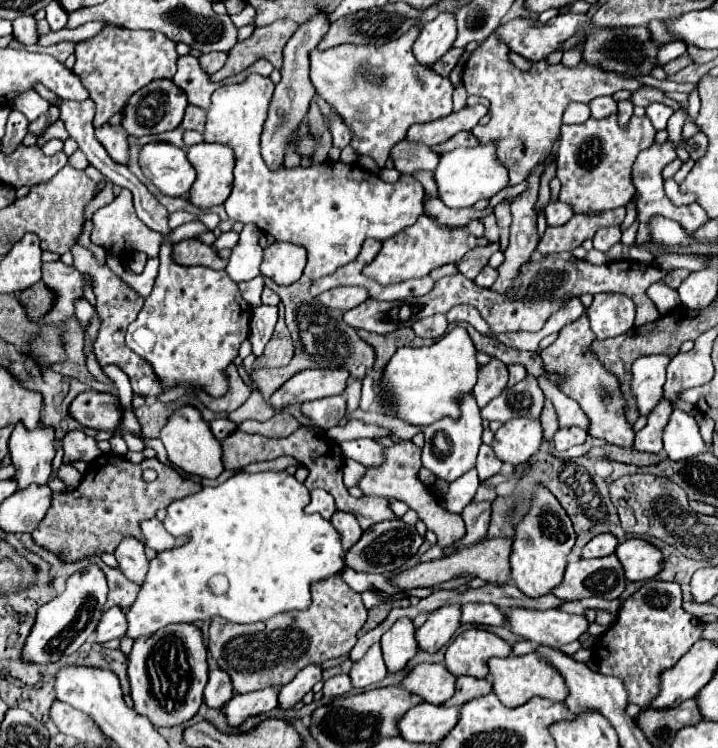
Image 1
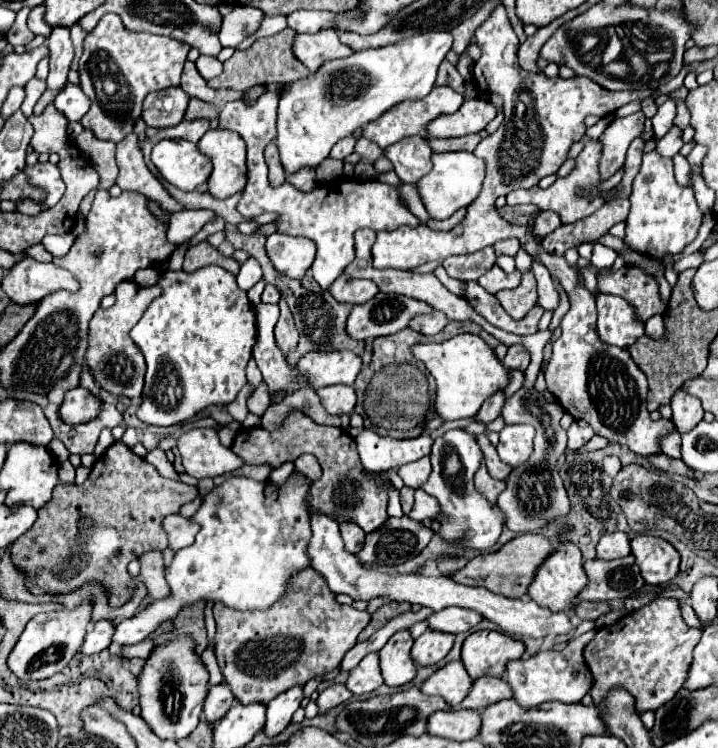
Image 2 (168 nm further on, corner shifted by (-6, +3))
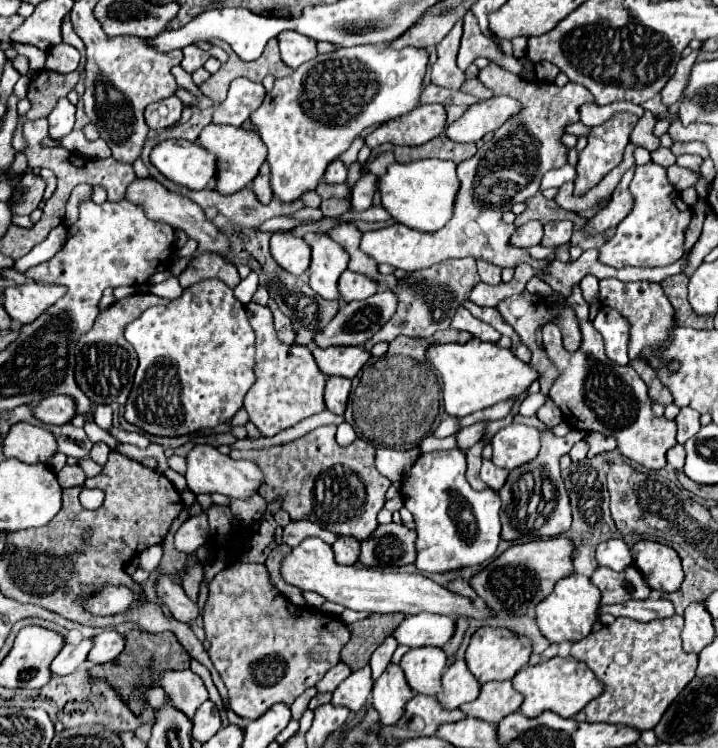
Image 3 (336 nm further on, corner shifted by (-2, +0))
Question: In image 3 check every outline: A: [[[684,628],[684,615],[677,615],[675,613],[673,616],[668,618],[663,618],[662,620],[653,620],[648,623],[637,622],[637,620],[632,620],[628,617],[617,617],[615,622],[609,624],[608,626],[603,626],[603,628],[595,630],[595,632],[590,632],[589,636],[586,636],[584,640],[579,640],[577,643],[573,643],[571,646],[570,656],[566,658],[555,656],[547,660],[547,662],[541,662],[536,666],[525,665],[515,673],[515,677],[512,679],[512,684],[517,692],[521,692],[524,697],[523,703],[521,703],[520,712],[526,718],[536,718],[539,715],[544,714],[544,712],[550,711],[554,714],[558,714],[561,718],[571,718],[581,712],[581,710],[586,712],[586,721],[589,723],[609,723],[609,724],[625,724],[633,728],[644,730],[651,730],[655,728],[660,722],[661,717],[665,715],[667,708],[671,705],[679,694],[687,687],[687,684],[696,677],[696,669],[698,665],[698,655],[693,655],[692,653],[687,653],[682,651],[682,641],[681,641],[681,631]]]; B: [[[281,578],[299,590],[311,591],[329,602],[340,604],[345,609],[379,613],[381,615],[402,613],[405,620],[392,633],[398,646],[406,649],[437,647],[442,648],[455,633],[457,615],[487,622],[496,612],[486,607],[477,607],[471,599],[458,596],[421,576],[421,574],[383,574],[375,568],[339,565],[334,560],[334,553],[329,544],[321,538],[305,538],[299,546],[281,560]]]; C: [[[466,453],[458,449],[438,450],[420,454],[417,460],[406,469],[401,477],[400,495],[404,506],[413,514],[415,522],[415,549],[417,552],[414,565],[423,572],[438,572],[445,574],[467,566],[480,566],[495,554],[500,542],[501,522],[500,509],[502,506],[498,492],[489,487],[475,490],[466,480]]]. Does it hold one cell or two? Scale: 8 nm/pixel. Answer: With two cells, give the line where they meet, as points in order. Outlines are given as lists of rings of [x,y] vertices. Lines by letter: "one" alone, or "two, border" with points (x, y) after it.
A: two, border (570, 656), (572, 655), (583, 662), (603, 686), (603, 691), (584, 710)
B: two, border (406, 616), (425, 611), (440, 612), (455, 617)
C: one

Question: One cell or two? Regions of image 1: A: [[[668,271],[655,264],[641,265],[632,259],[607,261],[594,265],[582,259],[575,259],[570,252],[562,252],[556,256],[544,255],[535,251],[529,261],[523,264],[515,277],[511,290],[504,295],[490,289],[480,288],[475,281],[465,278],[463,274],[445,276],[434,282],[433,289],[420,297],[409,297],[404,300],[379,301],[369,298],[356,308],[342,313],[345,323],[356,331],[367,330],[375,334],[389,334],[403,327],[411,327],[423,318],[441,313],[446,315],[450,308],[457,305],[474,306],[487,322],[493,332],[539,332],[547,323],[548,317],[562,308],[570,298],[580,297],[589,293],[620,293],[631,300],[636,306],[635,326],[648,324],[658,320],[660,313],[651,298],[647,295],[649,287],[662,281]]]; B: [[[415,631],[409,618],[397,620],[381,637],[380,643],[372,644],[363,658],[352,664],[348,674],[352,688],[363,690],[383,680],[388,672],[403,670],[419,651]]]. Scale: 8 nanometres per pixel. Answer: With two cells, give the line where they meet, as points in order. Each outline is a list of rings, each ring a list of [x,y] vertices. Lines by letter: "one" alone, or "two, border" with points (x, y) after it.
A: one
B: two, border (380, 643), (381, 657), (388, 671)

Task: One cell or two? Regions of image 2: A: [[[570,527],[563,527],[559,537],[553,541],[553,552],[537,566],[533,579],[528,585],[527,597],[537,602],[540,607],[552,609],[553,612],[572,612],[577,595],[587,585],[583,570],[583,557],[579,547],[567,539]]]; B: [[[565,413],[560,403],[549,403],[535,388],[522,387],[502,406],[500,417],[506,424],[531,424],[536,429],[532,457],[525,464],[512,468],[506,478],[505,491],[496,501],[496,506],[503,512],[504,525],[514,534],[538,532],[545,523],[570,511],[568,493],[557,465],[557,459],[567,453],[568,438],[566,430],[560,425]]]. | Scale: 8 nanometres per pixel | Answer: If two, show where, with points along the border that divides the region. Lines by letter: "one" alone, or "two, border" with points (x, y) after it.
A: one
B: one

